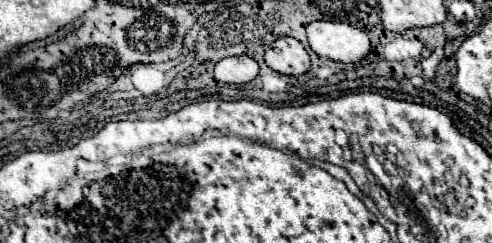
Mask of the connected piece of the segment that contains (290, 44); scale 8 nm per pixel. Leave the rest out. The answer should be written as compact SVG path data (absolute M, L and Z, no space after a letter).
M278 37L264 53L270 69L284 75L302 75L310 69L310 57L304 45L294 37Z

